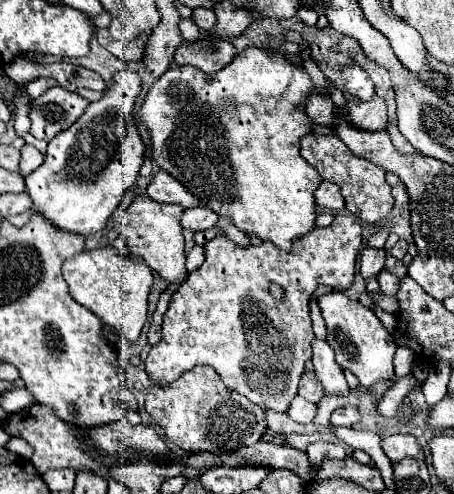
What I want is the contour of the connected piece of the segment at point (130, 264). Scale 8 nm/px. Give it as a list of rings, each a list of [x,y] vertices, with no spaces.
[[[110,245],[82,251],[80,255],[68,259],[62,267],[62,275],[70,287],[70,295],[122,335],[124,349],[136,343],[146,323],[148,295],[154,285],[154,275],[148,265],[134,263],[130,257],[120,255],[120,251]]]

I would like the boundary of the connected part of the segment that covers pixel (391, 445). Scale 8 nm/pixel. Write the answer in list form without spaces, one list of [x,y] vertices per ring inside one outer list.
[[[396,433],[390,437],[382,439],[382,449],[388,455],[388,459],[392,463],[398,463],[406,457],[416,457],[416,459],[424,459],[424,451],[418,445],[414,435],[404,435],[404,433]]]

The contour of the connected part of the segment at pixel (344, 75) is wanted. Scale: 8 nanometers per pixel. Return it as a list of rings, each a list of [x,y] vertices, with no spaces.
[[[358,65],[340,67],[340,79],[344,81],[344,93],[350,93],[352,97],[358,97],[360,101],[368,101],[376,95],[372,79]]]

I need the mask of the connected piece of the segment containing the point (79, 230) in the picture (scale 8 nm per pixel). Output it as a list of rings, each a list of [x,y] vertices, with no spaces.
[[[124,69],[124,71],[116,73],[114,81],[116,81],[116,85],[108,87],[102,101],[90,103],[88,111],[70,127],[70,131],[62,131],[48,143],[44,163],[34,173],[24,177],[26,193],[32,199],[32,207],[28,211],[24,211],[22,215],[8,219],[12,225],[28,223],[34,213],[48,219],[58,231],[76,233],[76,235],[90,235],[90,233],[102,231],[108,225],[110,217],[120,207],[122,195],[134,185],[142,159],[144,159],[144,145],[134,127],[132,115],[130,115],[136,95],[140,93],[140,77],[134,71]]]

